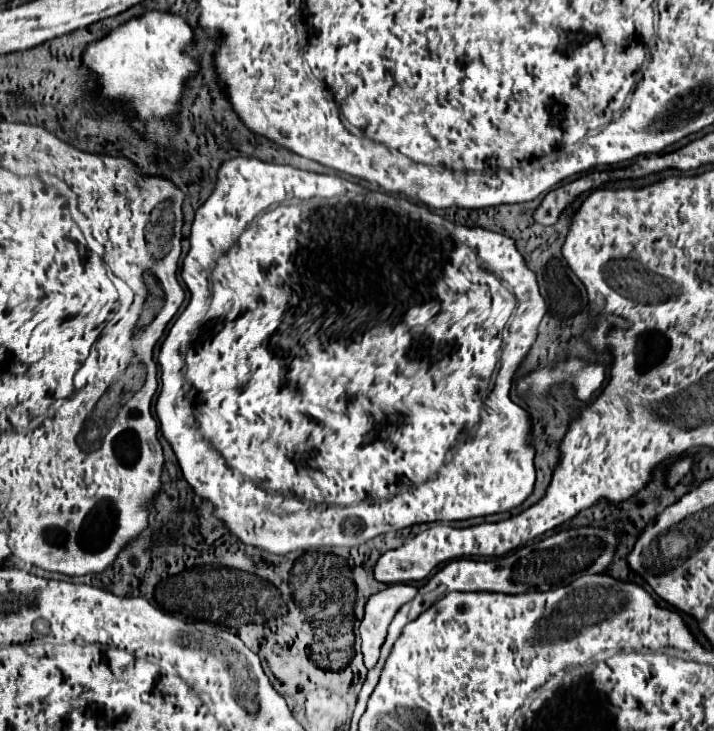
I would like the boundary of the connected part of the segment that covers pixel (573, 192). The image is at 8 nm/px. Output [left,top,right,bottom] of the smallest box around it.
[535,175,595,225]

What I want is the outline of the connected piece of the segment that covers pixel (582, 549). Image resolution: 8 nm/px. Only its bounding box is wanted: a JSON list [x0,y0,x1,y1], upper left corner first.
[357,527,617,703]

